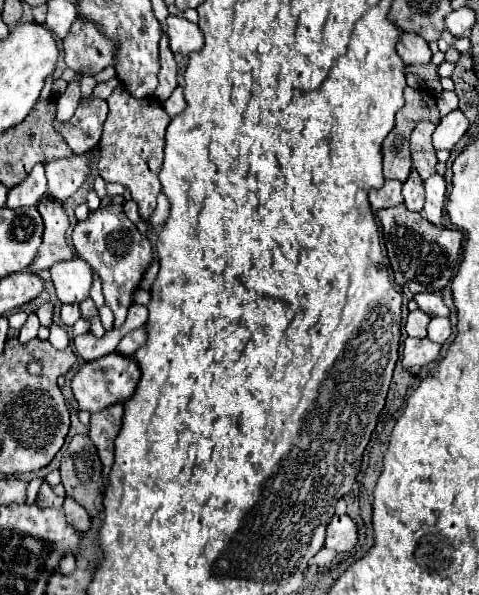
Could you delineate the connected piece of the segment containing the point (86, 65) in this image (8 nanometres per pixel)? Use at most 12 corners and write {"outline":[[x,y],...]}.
{"outline":[[76,16],[64,38],[68,68],[96,76],[118,42]]}

